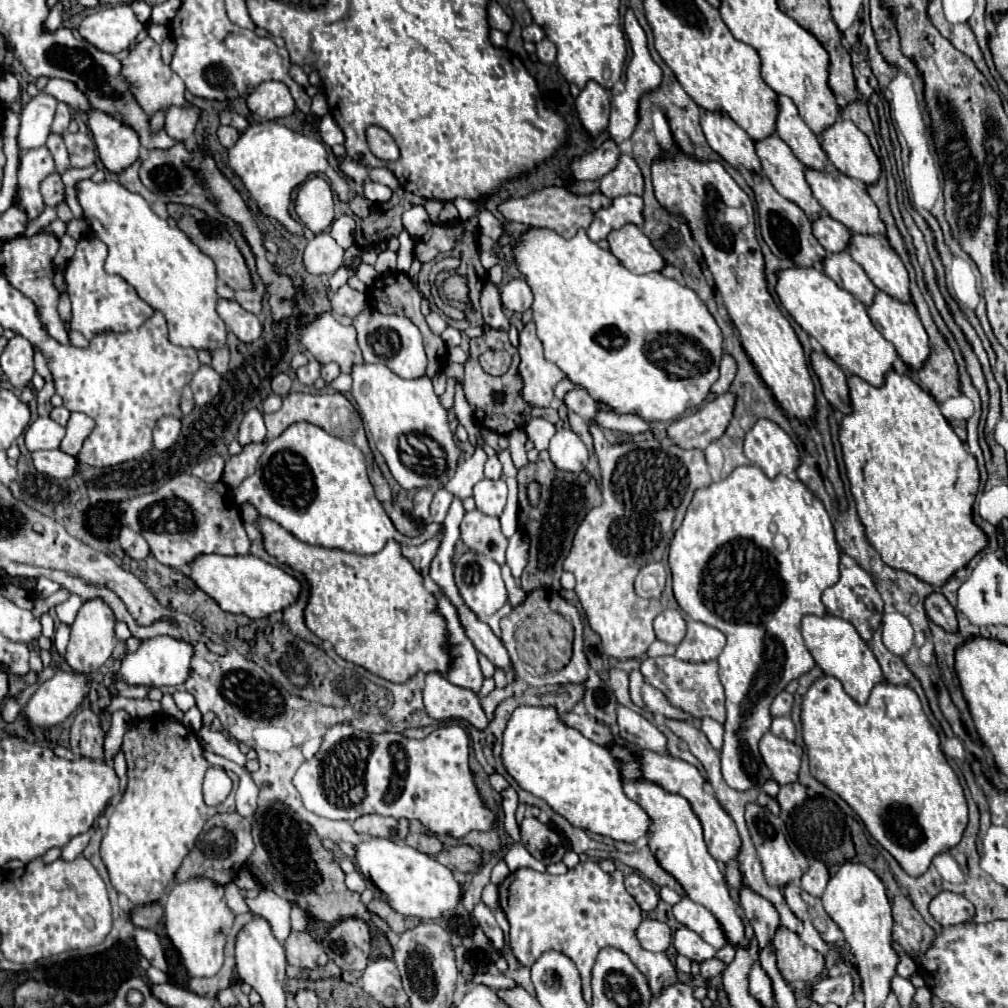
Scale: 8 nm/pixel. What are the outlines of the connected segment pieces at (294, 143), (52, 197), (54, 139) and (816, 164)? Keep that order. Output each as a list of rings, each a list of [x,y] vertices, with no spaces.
[[[262,122],[256,126],[248,126],[240,134],[236,144],[228,150],[228,164],[240,176],[246,190],[256,200],[260,212],[264,216],[276,218],[288,232],[294,234],[302,234],[304,226],[290,214],[292,188],[300,186],[310,174],[326,176],[330,168],[328,152],[320,140],[306,134],[292,132],[290,128],[278,122]]]
[[[58,172],[50,174],[50,176],[42,182],[40,192],[42,192],[42,196],[44,196],[46,206],[52,206],[52,208],[60,206],[60,204],[64,202],[64,184],[62,184],[60,174],[58,174]]]
[[[50,134],[48,142],[46,142],[54,162],[56,162],[56,170],[62,174],[70,168],[70,160],[68,160],[68,152],[66,152],[66,144],[62,140],[62,134]]]
[[[778,96],[778,118],[776,118],[776,134],[792,148],[794,156],[808,168],[824,170],[828,156],[820,146],[820,138],[804,124],[798,114],[796,104],[788,96]]]

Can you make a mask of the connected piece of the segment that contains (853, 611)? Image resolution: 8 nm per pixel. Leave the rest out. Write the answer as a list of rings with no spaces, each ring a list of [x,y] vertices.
[[[842,554],[840,556],[840,580],[826,588],[824,594],[822,594],[822,602],[826,606],[826,612],[832,614],[832,616],[840,616],[844,620],[848,620],[850,624],[854,624],[854,628],[858,630],[860,638],[862,640],[870,640],[874,630],[880,626],[880,620],[882,620],[882,608],[884,608],[884,602],[872,582],[872,576],[862,570],[850,556]]]

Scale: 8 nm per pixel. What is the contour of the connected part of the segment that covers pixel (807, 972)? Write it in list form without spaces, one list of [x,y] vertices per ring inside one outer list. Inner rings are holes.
[[[778,928],[772,940],[778,970],[786,982],[802,980],[812,982],[824,970],[824,958],[814,948],[806,946],[798,934],[790,932],[788,928]]]

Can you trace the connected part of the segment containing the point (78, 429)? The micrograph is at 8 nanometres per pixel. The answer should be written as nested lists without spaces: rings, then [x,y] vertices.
[[[74,412],[66,424],[66,436],[60,444],[60,450],[70,454],[70,456],[76,456],[82,448],[82,442],[84,438],[92,432],[94,428],[94,422],[92,418],[88,418],[86,414],[80,414],[80,412]]]

